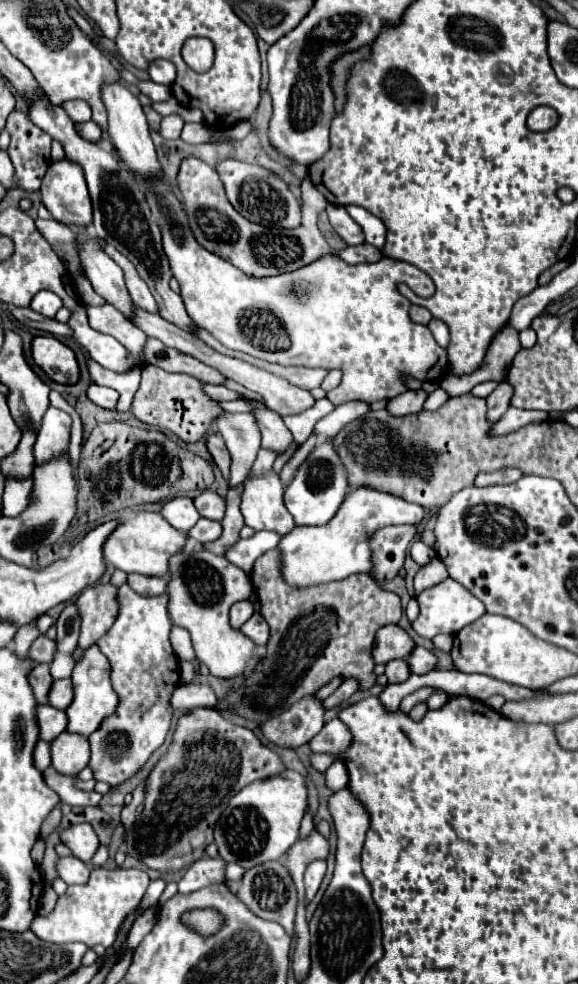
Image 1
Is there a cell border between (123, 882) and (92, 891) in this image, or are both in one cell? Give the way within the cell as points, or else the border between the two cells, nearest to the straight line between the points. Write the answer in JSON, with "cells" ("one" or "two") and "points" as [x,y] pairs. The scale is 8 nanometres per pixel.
{"cells":"one","points":[[109,889]]}

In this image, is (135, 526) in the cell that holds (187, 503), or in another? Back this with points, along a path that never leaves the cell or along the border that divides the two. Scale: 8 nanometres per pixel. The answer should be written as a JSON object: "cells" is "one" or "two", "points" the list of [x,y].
{"cells":"two","points":[[159,510],[171,526],[188,533]]}

